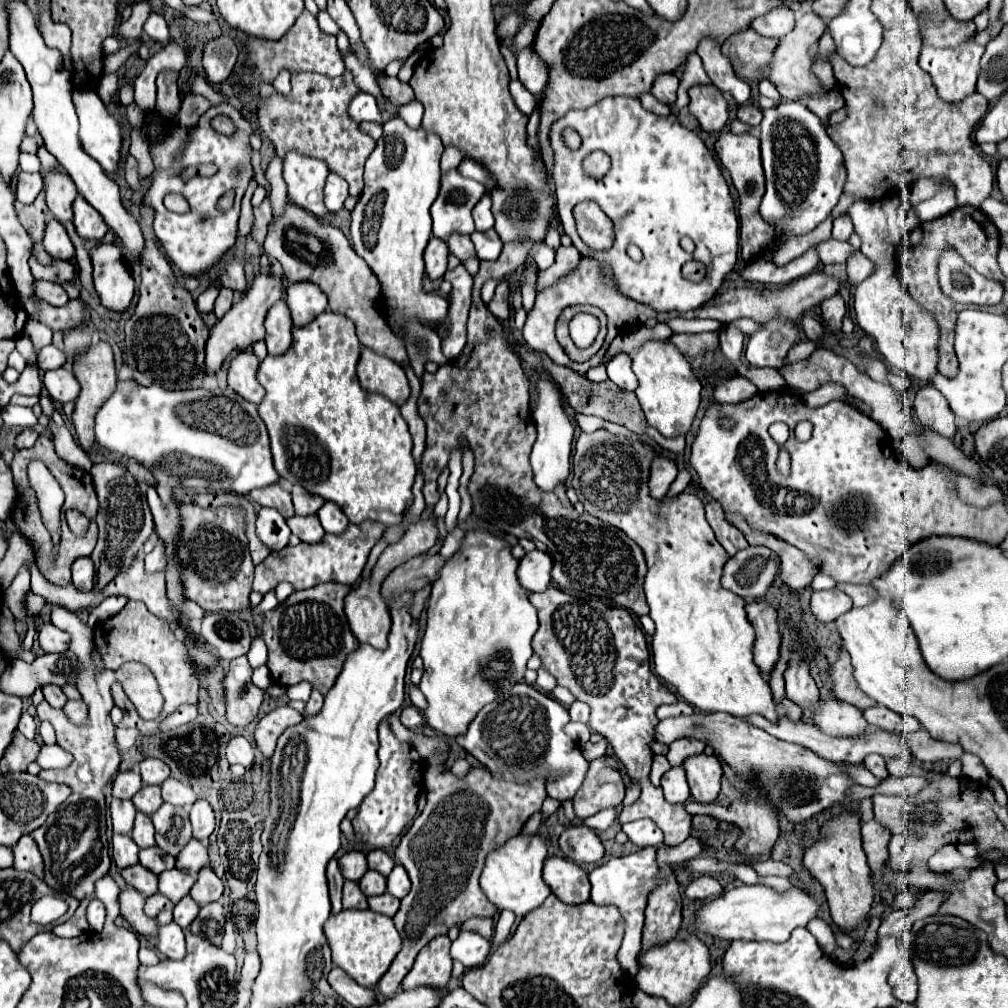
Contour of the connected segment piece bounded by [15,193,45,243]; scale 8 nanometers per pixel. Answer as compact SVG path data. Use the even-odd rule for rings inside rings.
M43 193L37 197L35 203L31 205L23 205L23 203L15 203L17 215L21 225L27 229L27 233L31 235L31 239L35 243L39 243L43 239L43 231L45 231L45 219L43 219Z

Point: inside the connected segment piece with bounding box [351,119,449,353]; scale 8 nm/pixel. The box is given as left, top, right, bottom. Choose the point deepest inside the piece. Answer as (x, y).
(400, 184)

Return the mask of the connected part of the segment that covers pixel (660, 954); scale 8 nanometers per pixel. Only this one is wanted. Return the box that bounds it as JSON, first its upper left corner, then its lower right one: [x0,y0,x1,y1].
[635,935,709,1007]

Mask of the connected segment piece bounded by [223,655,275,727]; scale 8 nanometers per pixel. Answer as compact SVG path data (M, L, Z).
M237 657L231 661L231 667L225 675L223 687L225 687L225 717L231 725L247 727L263 703L263 695L275 693L274 686L262 690L251 683L251 665L247 657Z

